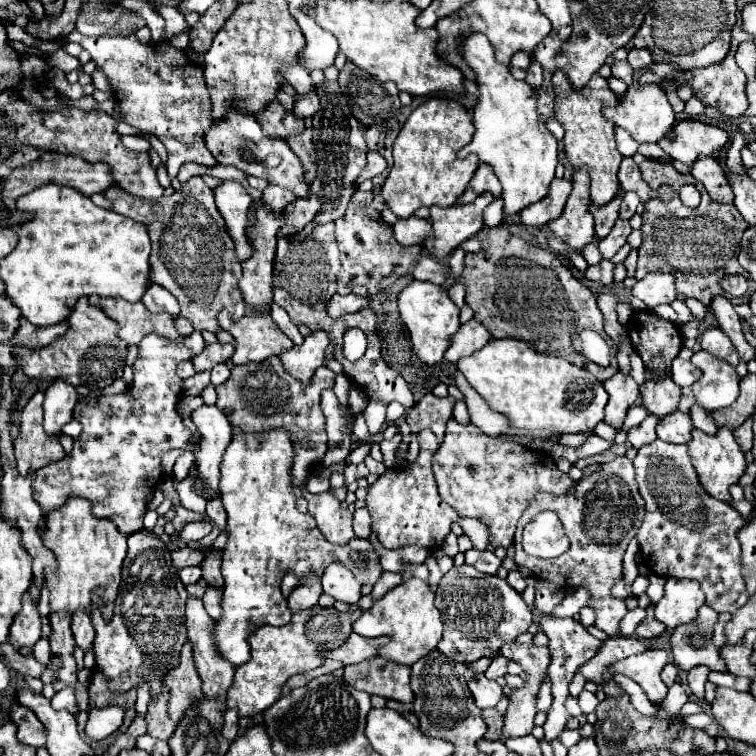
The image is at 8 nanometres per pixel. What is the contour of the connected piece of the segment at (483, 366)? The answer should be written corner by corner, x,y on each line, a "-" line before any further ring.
492,339
480,351
460,359
458,369
492,411
506,415
514,427
526,431
552,429
558,435
586,433
604,417
608,403
608,393
594,375
566,359
538,353
516,339

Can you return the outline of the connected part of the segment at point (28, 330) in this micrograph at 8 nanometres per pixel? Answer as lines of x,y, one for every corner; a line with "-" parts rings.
20,319
20,327
16,331
16,341
22,347
46,347
48,343
52,343
56,337
64,335
68,329
66,323
58,323
58,325
48,325
48,327
36,327
32,323
28,323
26,319

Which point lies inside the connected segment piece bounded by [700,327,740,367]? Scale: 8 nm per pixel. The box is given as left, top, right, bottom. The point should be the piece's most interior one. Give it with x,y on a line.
713,340

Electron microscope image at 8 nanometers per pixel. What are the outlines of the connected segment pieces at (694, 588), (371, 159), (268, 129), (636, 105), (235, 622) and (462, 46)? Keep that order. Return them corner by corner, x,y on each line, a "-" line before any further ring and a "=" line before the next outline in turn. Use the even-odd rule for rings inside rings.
668,577
664,585
664,597
654,605
656,619
664,623
666,629
674,629
680,623
696,619
696,611
702,605
704,591
700,589
700,581
=
368,151
366,167
364,167
364,171
360,173
360,177
356,179
356,185
360,185
360,183
366,181
366,179
372,179
372,177
380,175
384,169
386,169
386,161
384,161
384,157
382,157
378,151
=
280,101
272,103
272,107
264,107
264,111
260,111
260,115
254,117
258,119
268,137
286,139
288,135
300,133
304,129
304,121
292,111
286,111
=
634,81
632,85
628,85
626,93
620,95
616,105
604,107
604,117
608,117
614,125
624,127
638,143
644,143
644,141
656,143
658,139
662,139
670,133
670,129
676,121
674,111
670,107
664,91
656,83
640,83
640,81
=
234,427
232,443
226,447
226,453
220,463
220,499
224,503
224,509
228,513
228,543
224,547
222,557
222,575
224,575
224,599
222,599
222,617
214,625
216,645
218,651
232,663
242,665
250,659
250,645
248,637
262,625
286,625
292,617
292,613
286,607
284,595
280,591
280,583
286,571
294,571
298,579
306,577
310,571
322,575
324,569
332,561
342,561
354,577
360,583
374,585
382,573
378,555
374,553
368,539
352,539
349,545
332,545
324,539
320,529
316,527
316,521
308,513
300,513
296,509
296,495
294,495
294,483
292,483
292,459
294,459
294,447
288,431
284,429
272,429
262,433
244,433
240,427
-
352,551
358,551
362,559
366,559
366,567
356,567
354,559
350,557
=
462,35
458,49
462,59
474,71
478,85
478,101
472,109
476,133
474,139
458,151
458,157
464,159
468,153
474,153
482,163
494,167
494,173
502,183
504,215
510,217
548,195
548,185
554,179
554,169
558,165
556,139
542,123
542,117
536,109
538,97
532,87
526,81
514,79
510,67
496,61
494,49
484,35

